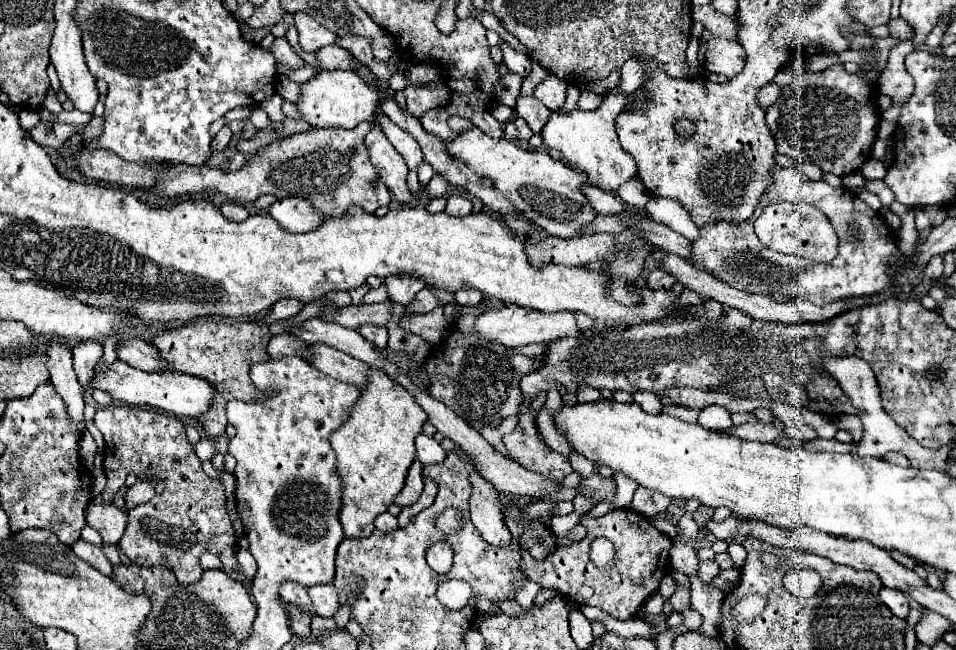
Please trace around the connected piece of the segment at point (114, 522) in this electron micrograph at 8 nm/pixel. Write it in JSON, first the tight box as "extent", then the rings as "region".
{"extent":[86,504,128,544],"region":[[[90,504],[86,508],[86,524],[100,532],[104,544],[118,544],[126,530],[128,516],[116,504]]]}

